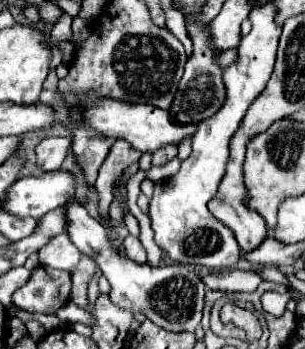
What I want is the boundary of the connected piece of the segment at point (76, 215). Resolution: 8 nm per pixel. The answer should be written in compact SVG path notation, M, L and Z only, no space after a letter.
M74 199L66 203L66 219L70 221L70 225L66 225L68 237L80 249L80 253L92 255L96 259L104 277L112 285L110 299L116 305L126 307L132 313L144 313L154 325L166 331L174 331L174 333L194 331L200 325L206 287L198 273L188 271L184 265L148 267L148 265L138 265L130 259L120 257L114 245L110 243L104 225L92 219L82 205L74 205Z

